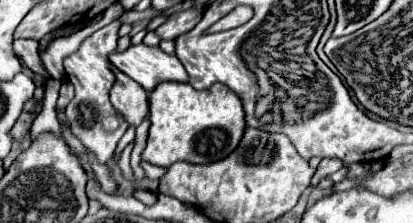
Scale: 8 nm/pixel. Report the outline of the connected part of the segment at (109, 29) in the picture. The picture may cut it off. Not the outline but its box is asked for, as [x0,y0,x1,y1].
[64,20,128,162]

